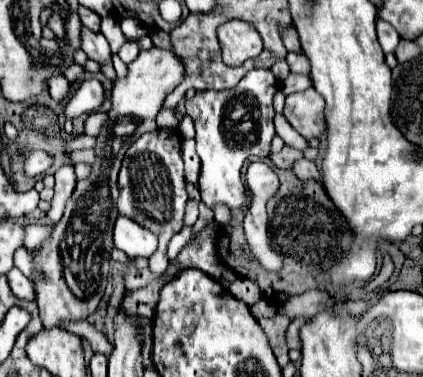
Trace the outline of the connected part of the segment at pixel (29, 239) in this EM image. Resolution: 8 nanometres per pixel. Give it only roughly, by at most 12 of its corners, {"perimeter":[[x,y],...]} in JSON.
{"perimeter":[[30,223],[24,227],[24,247],[32,251],[42,243],[52,225]]}

